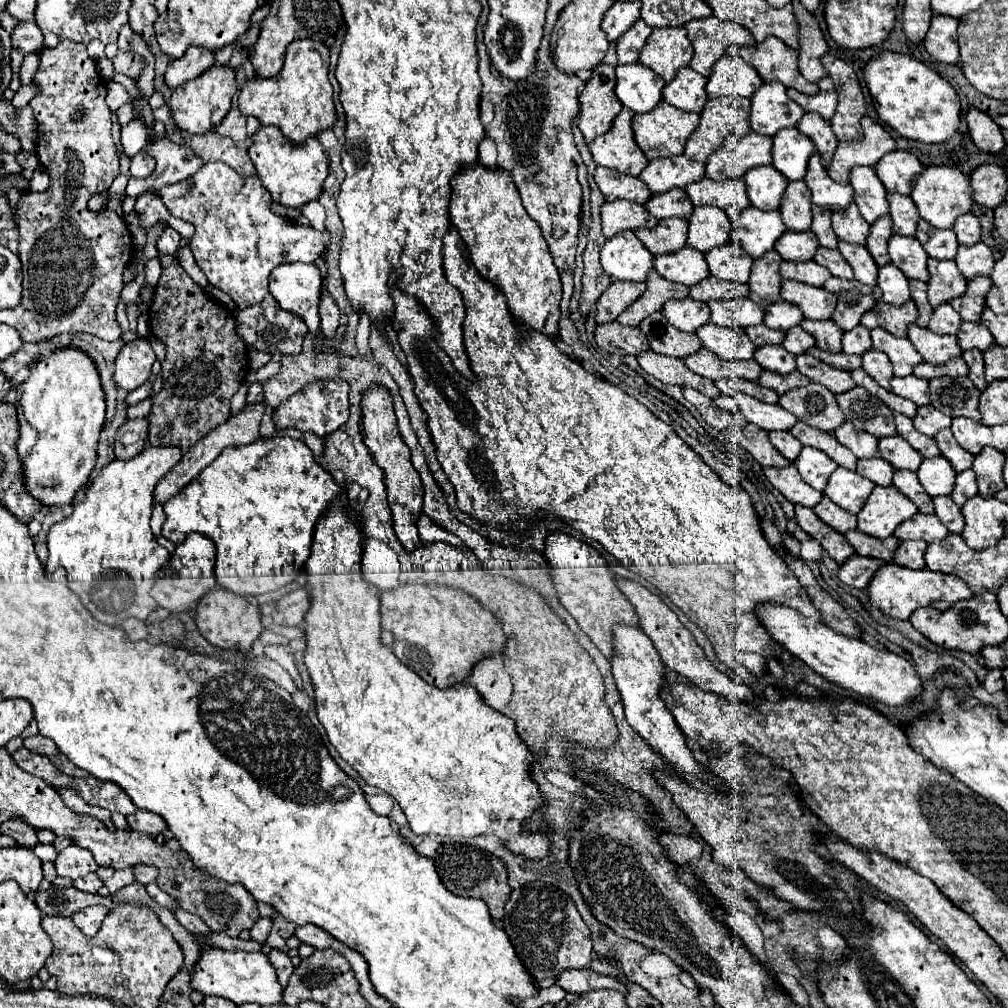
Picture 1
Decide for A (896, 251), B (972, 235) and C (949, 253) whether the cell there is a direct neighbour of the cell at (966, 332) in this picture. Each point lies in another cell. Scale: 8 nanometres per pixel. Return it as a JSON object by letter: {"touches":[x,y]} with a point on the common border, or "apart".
{"A":"apart","B":"apart","C":"apart"}

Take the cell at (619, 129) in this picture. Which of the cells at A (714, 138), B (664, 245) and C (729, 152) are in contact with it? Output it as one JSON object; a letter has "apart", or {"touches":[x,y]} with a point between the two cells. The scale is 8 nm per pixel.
{"A":"apart","B":"apart","C":"apart"}

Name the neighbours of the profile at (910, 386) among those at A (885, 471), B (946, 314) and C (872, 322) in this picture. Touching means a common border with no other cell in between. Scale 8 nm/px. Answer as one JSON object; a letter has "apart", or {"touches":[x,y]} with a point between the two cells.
{"A":"apart","B":"apart","C":"apart"}

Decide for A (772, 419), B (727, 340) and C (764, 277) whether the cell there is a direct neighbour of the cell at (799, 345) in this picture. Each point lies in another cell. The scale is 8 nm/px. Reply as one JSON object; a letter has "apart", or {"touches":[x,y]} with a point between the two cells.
{"A":"apart","B":"apart","C":"apart"}

